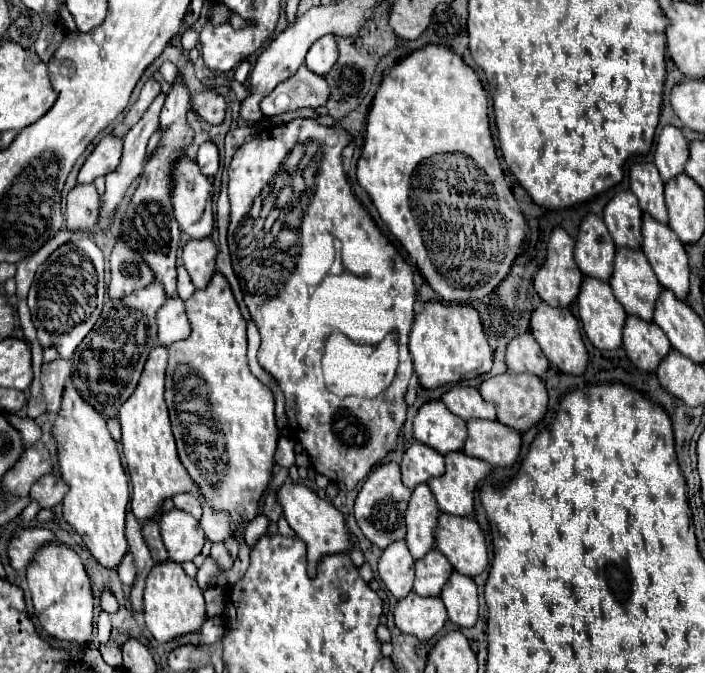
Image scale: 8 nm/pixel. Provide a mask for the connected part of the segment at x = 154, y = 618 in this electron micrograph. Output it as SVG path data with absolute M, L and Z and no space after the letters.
M166 562L166 564L156 564L146 578L146 590L144 590L144 620L152 636L164 644L170 642L178 636L200 632L204 620L206 620L206 610L204 610L204 598L202 598L202 588L198 582L182 570L180 564L176 562Z

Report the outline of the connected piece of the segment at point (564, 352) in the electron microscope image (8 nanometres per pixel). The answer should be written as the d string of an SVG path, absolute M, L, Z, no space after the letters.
M542 302L532 312L530 334L540 344L542 352L546 354L546 358L550 360L550 364L554 368L558 368L564 374L572 374L572 376L580 376L580 374L586 372L588 354L586 354L586 348L584 348L584 342L582 342L582 336L580 336L578 320L572 316L572 312L568 308L552 308L552 306Z

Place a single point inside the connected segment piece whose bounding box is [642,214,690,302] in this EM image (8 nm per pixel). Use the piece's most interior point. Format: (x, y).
(666, 254)

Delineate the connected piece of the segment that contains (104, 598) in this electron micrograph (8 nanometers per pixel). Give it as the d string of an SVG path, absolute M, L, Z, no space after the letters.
M108 588L100 590L100 606L102 610L106 610L108 614L114 614L118 610L118 600L114 598L114 594Z

